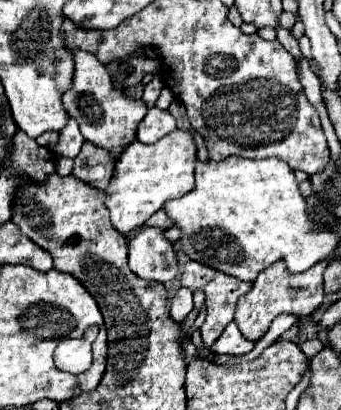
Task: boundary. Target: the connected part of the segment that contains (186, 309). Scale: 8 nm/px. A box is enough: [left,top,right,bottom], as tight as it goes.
[170,287,192,323]

